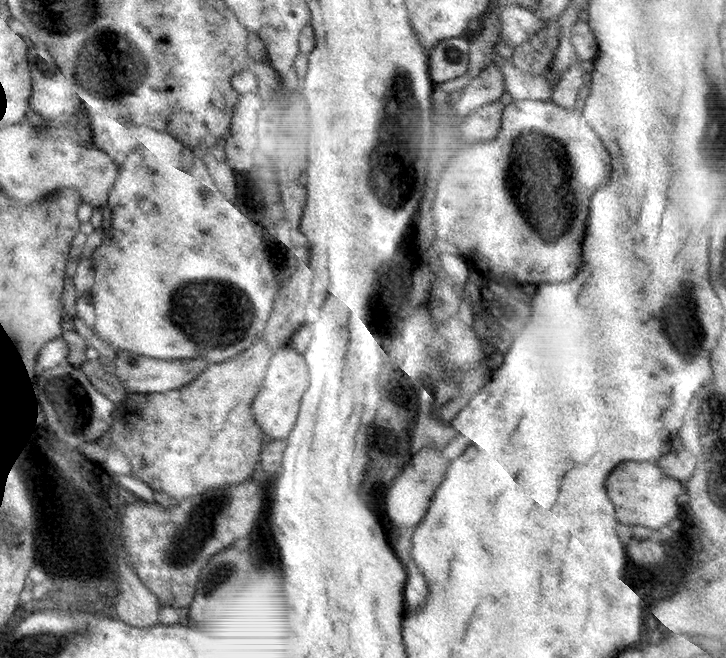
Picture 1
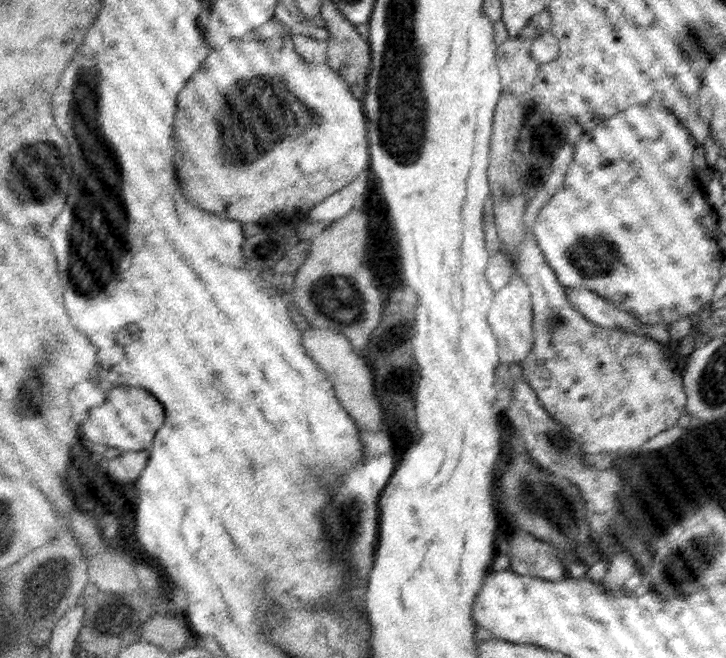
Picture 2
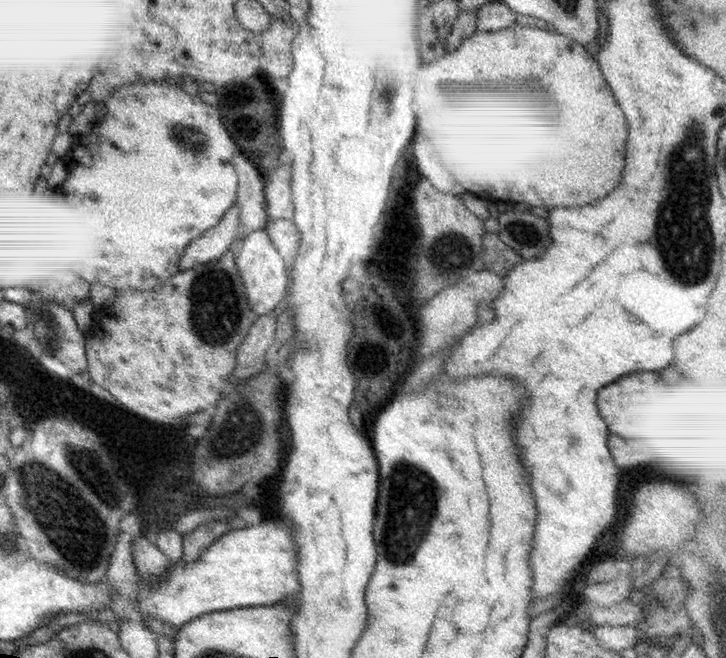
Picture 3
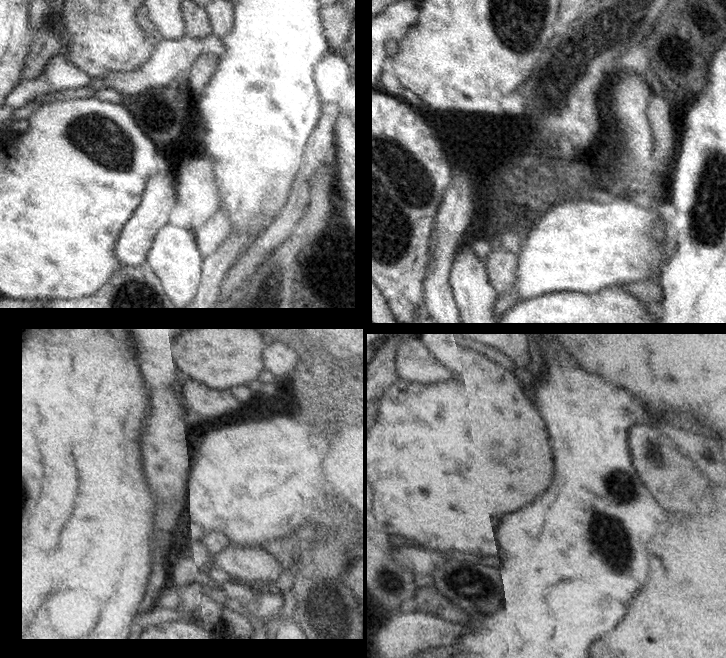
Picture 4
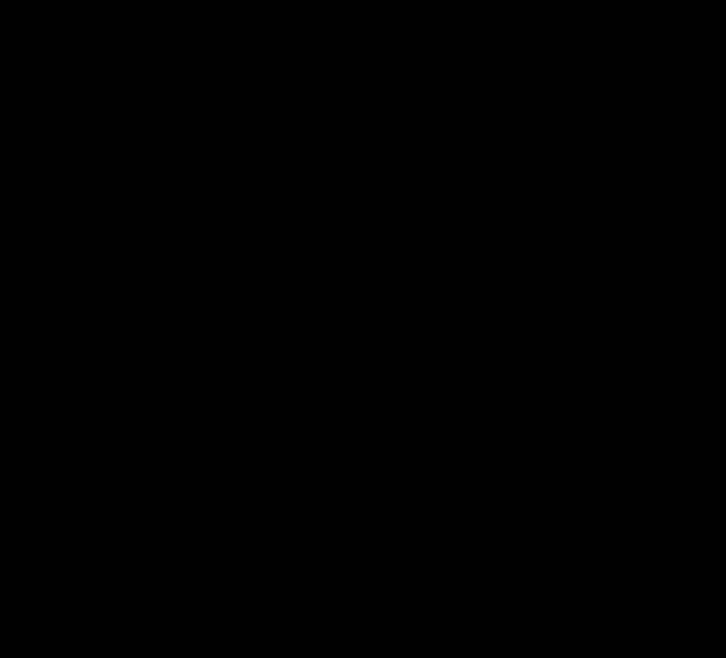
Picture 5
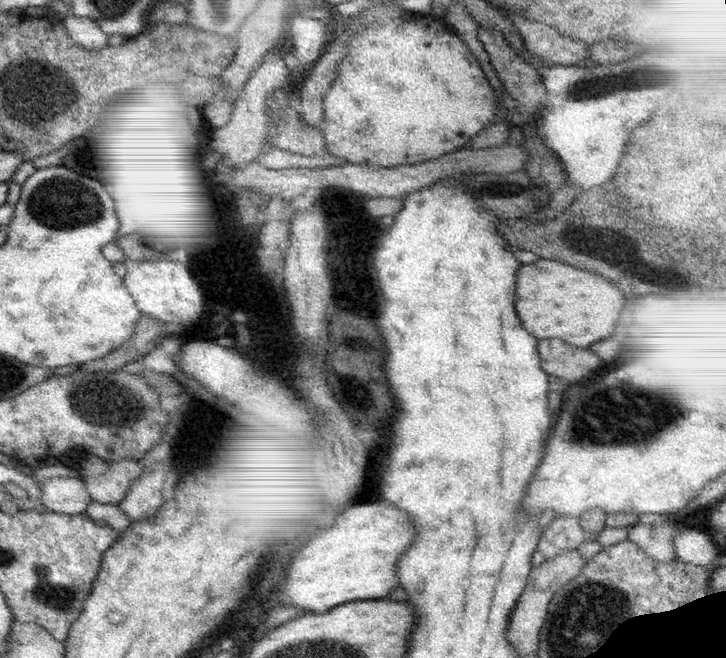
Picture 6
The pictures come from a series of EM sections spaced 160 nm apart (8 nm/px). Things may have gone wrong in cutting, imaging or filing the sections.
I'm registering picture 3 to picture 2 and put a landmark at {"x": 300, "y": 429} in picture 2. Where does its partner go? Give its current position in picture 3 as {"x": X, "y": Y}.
{"x": 464, "y": 404}

